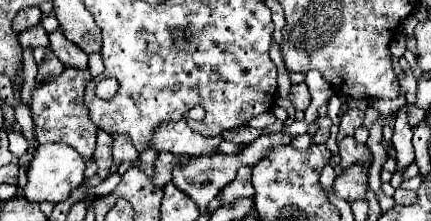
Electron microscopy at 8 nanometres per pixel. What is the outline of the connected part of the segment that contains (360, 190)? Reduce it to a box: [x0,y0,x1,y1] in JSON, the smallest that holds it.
[332,164,368,204]

